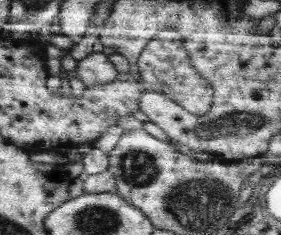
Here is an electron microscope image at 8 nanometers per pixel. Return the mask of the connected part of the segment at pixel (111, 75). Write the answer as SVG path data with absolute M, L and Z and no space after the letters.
M103 52L91 53L79 60L74 72L77 73L77 79L86 87L111 83L119 74L111 57Z

